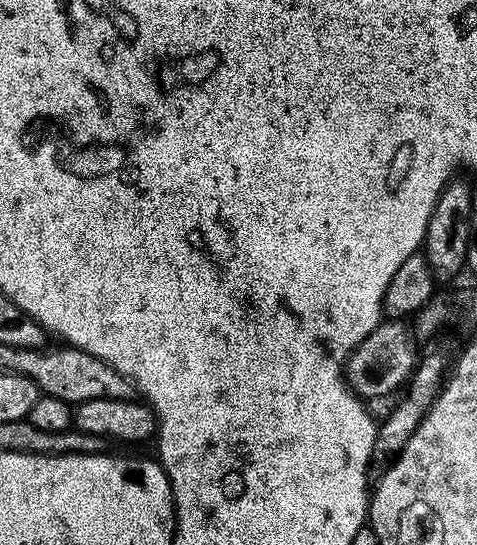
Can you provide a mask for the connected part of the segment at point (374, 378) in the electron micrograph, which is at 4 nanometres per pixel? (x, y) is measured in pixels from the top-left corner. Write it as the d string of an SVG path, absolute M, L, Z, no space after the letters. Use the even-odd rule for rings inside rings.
M384 319L347 358L347 385L360 398L387 396L404 387L415 373L417 353L412 329L406 319Z

